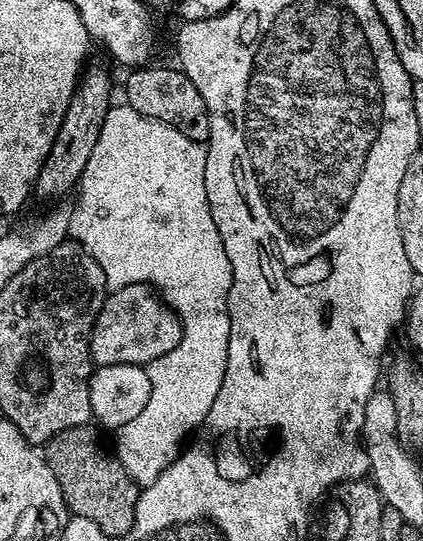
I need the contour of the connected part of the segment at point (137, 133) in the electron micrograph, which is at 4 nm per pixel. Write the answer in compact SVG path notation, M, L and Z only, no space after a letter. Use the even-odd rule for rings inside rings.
M127 103L113 104L102 123L102 131L98 135L98 143L94 143L94 152L91 153L90 159L80 176L79 186L74 193L76 205L73 204L71 206L72 218L68 228L71 240L78 242L90 255L94 255L94 259L102 267L105 282L112 289L147 283L151 288L159 292L168 305L175 309L176 317L180 321L179 343L172 351L166 351L164 355L154 359L146 367L150 379L150 397L146 402L146 407L142 407L142 411L138 411L138 415L134 415L134 419L127 421L125 425L120 426L114 433L114 437L116 437L116 445L114 444L115 455L122 463L122 467L126 470L129 477L141 487L154 483L158 479L158 475L162 475L162 471L166 471L166 467L170 467L170 463L180 456L182 446L203 425L210 407L214 407L214 399L218 399L218 387L222 387L222 379L226 375L226 355L228 354L228 340L230 339L228 296L232 286L232 268L230 267L230 259L226 255L226 247L222 247L222 239L218 235L218 227L214 227L214 219L210 215L210 203L206 199L204 176L206 175L207 154L207 148L201 142L182 135L182 131L174 131L174 127L170 127L158 119L150 119L146 115L138 115L138 111L134 111Z

